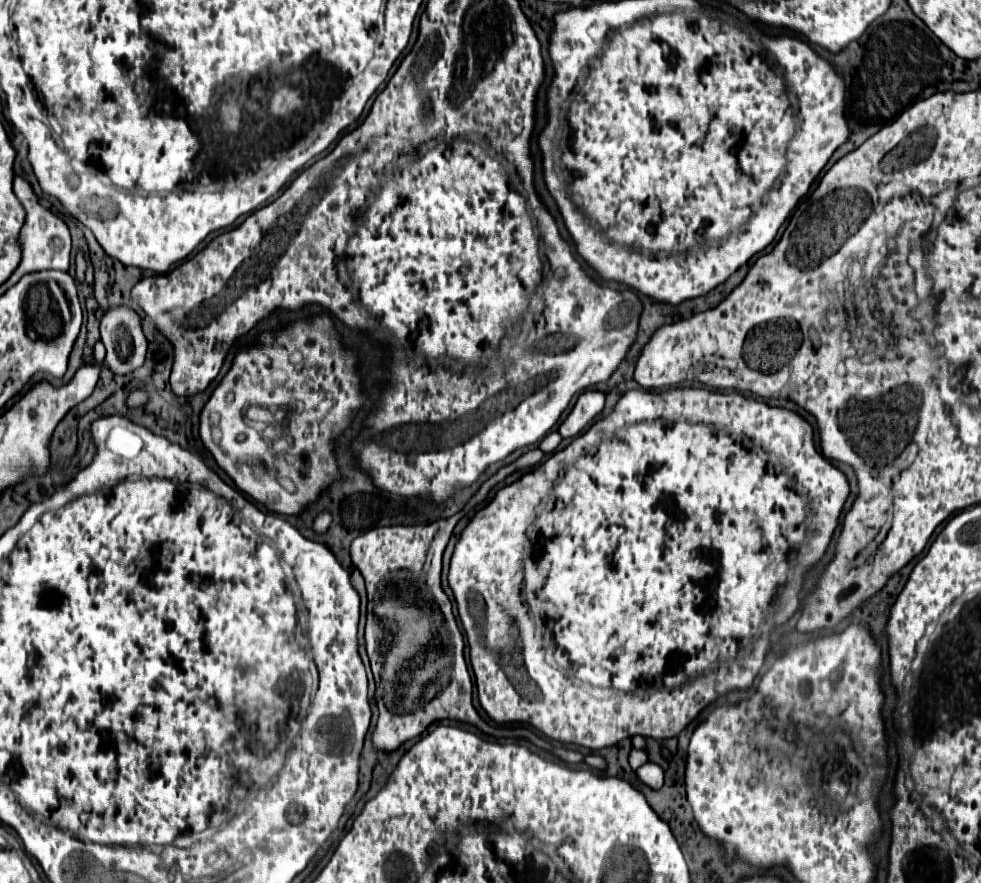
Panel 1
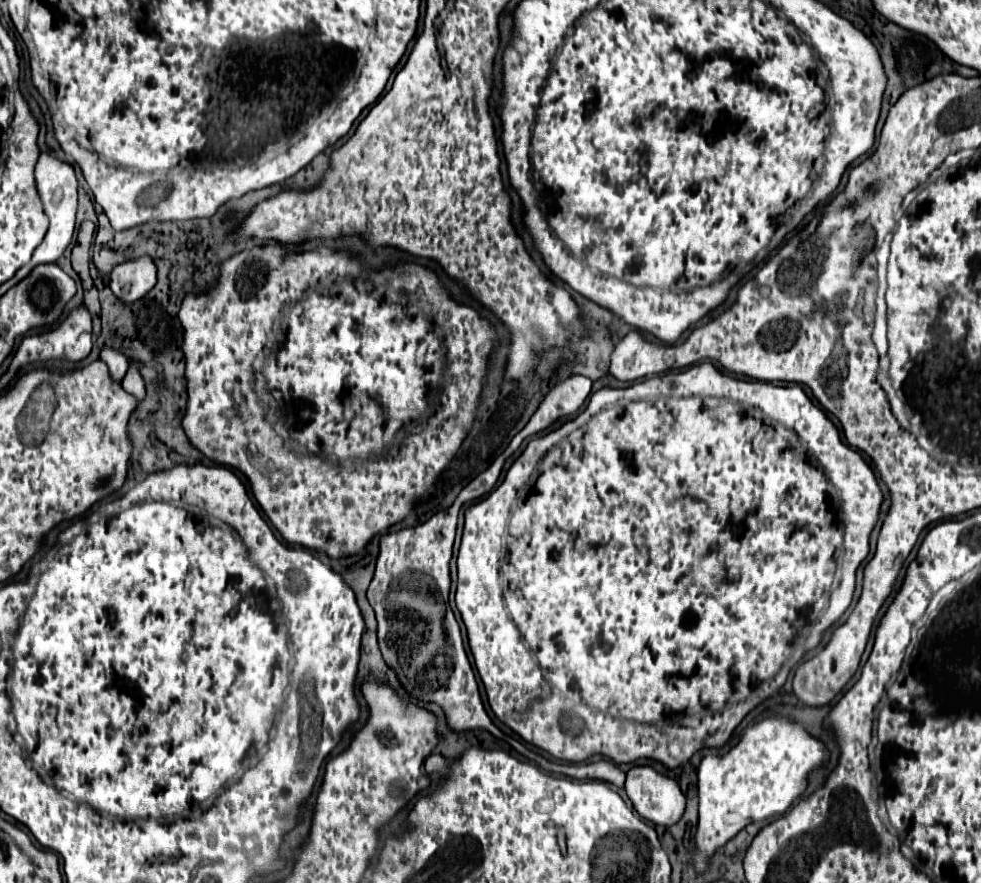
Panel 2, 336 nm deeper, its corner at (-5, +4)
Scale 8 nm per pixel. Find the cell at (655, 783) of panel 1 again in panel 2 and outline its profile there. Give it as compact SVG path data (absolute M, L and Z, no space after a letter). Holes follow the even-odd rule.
M635 765L635 767L631 767L627 771L625 791L627 791L627 797L631 799L635 811L641 817L645 817L645 819L649 819L649 821L653 821L657 825L669 827L673 823L677 823L681 819L683 811L685 811L685 795L681 793L677 781L663 775L663 773L659 773L651 765Z

